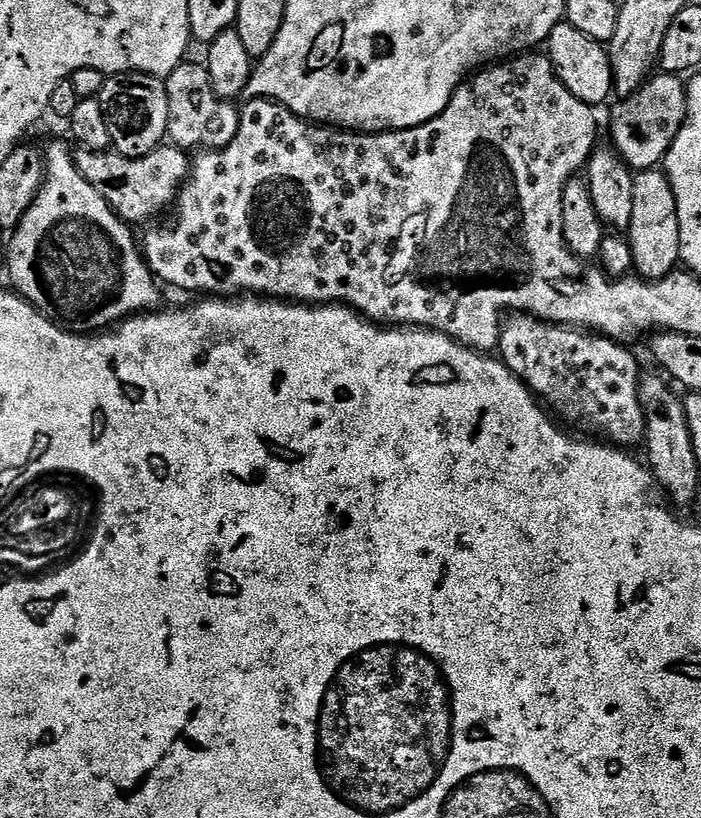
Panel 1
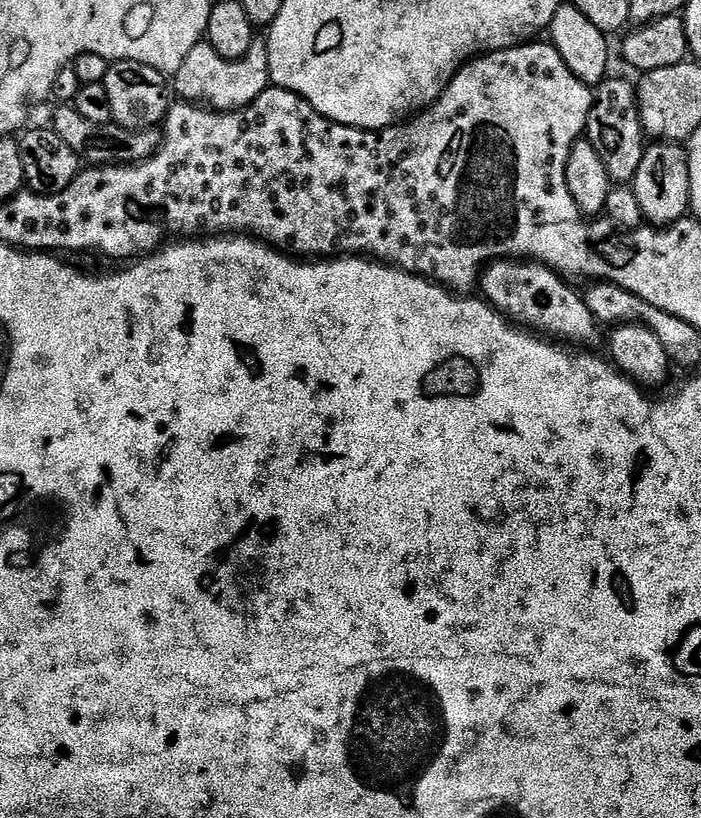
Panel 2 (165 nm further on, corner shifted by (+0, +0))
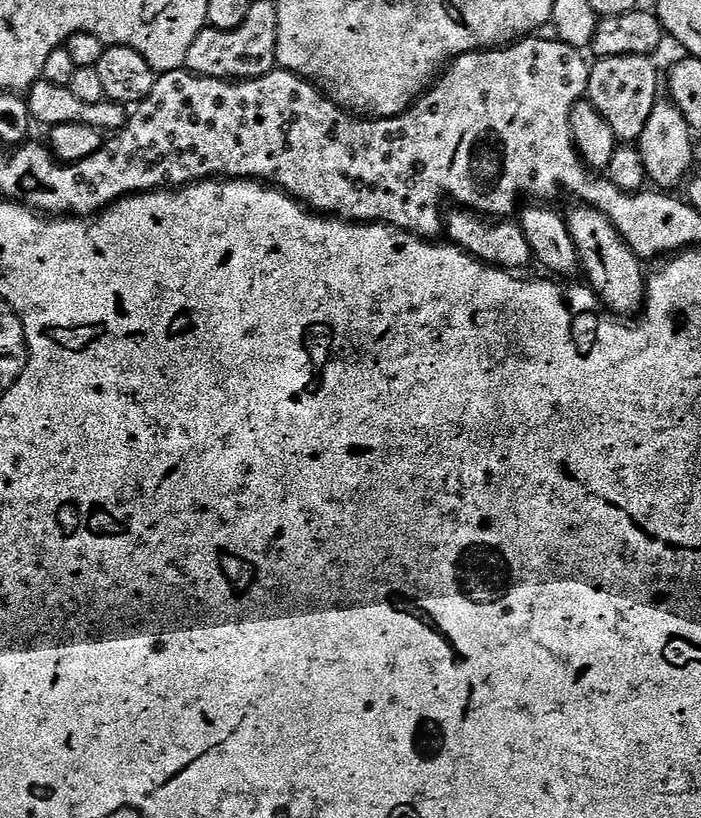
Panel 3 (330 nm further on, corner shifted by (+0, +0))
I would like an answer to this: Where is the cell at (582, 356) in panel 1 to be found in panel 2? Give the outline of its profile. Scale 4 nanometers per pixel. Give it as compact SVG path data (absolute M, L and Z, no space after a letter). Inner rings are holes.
M505 258L493 260L483 269L478 288L484 291L481 292L483 299L496 311L504 313L509 321L528 330L539 330L545 337L556 342L592 346L600 336L597 318L587 308L583 295L576 293L563 279L567 280L557 269L548 268L539 262Z

